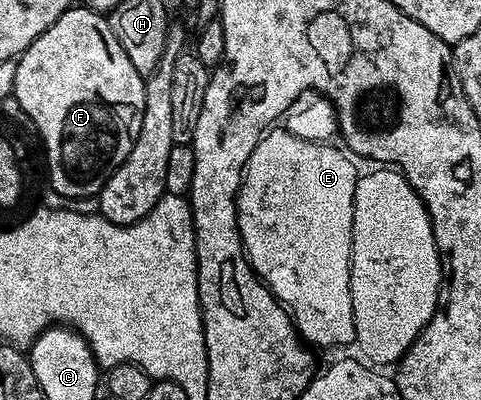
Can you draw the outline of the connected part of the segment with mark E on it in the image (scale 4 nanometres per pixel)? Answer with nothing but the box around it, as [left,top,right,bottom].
[235,127,359,349]

